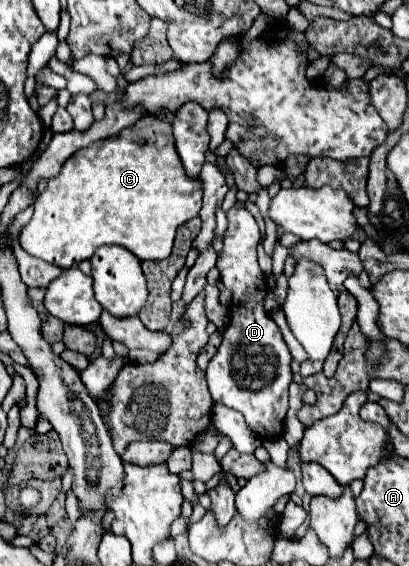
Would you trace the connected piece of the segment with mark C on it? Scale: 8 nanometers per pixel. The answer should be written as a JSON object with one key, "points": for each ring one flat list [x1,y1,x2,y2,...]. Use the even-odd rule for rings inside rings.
{"points":[[142,116,138,124,124,128,118,136,90,144,78,150,60,174,48,180,44,192,36,196,34,214,20,232,20,246,50,264,72,268,88,260,98,246,118,244,130,250,140,260,164,260,172,252,172,242,178,226,196,218,202,206,202,180,190,180,182,168,180,156,174,148,172,124,156,116]]}

